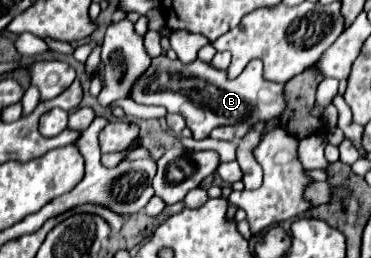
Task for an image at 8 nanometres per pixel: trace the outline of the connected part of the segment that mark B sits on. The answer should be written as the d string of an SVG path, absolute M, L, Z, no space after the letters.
M159 56L151 62L149 72L133 88L133 100L139 104L163 106L167 112L181 114L193 132L195 140L203 140L217 126L247 124L255 126L259 120L269 122L283 116L287 110L285 84L263 80L261 60L251 60L247 68L235 80L227 78L227 72L215 70L211 64L195 60L193 64L183 64L181 60L169 60Z

